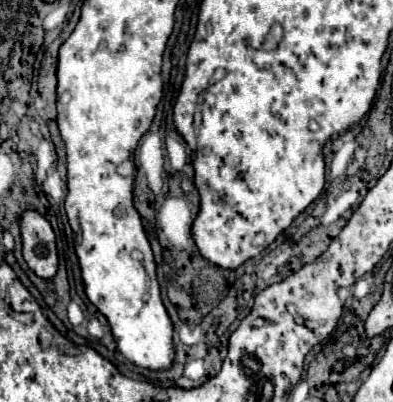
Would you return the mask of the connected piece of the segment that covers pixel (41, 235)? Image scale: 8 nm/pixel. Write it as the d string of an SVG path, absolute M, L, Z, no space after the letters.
M25 211L21 215L23 257L29 269L41 279L53 279L59 269L55 233L45 217L37 211Z

